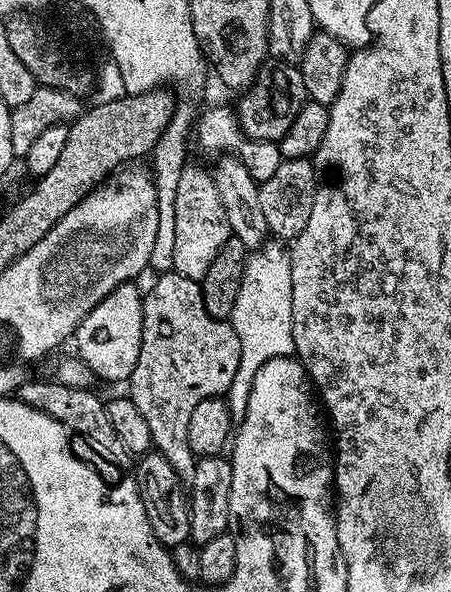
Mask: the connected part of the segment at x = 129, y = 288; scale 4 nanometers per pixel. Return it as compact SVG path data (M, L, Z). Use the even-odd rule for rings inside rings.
M126 282L116 287L111 294L104 296L88 316L74 331L73 341L78 342L77 357L82 359L88 368L92 368L95 379L106 382L125 383L136 368L140 356L142 339L142 300L143 291L137 290L134 282Z

